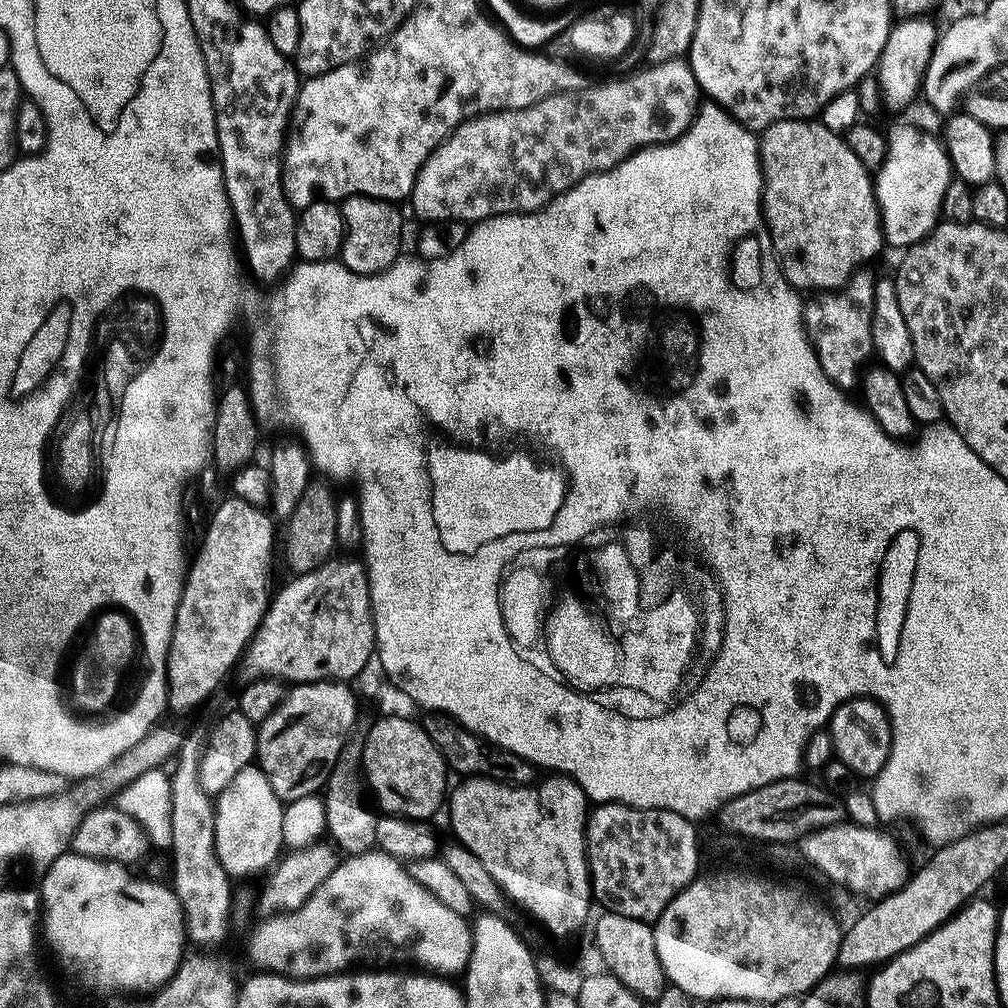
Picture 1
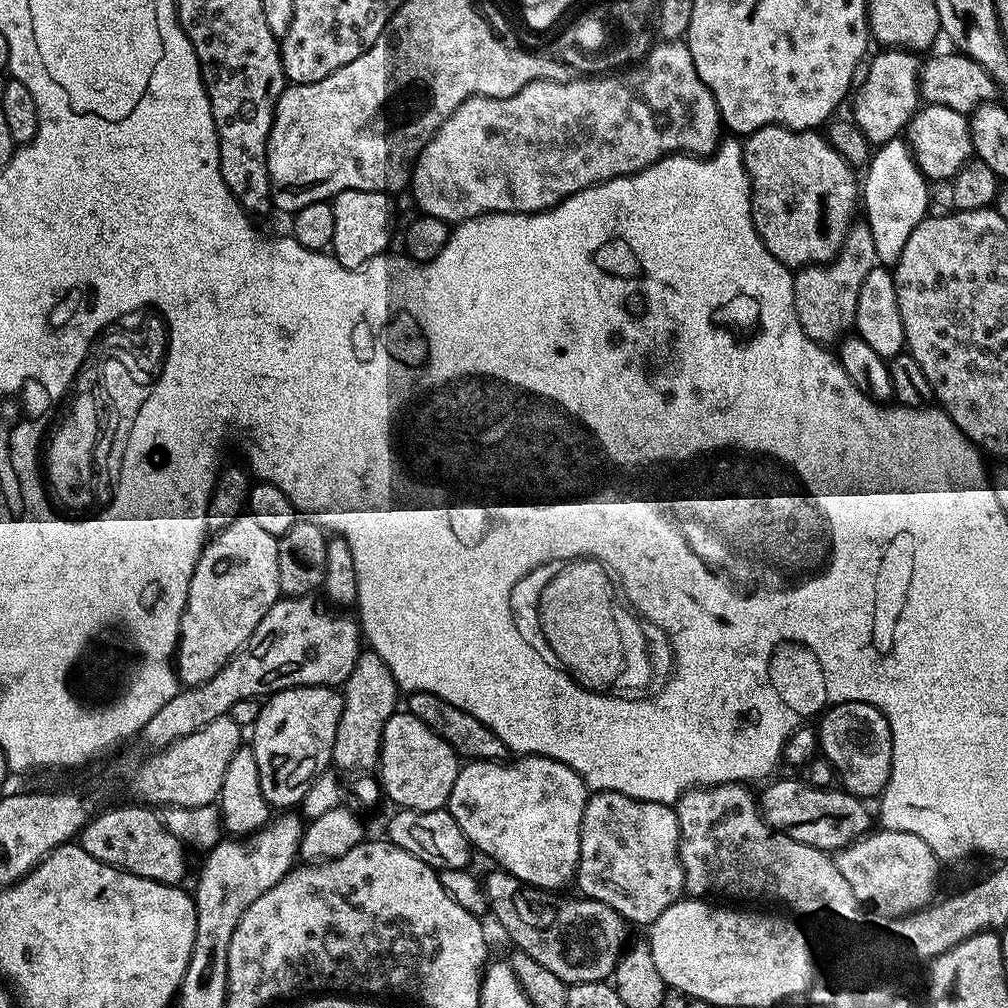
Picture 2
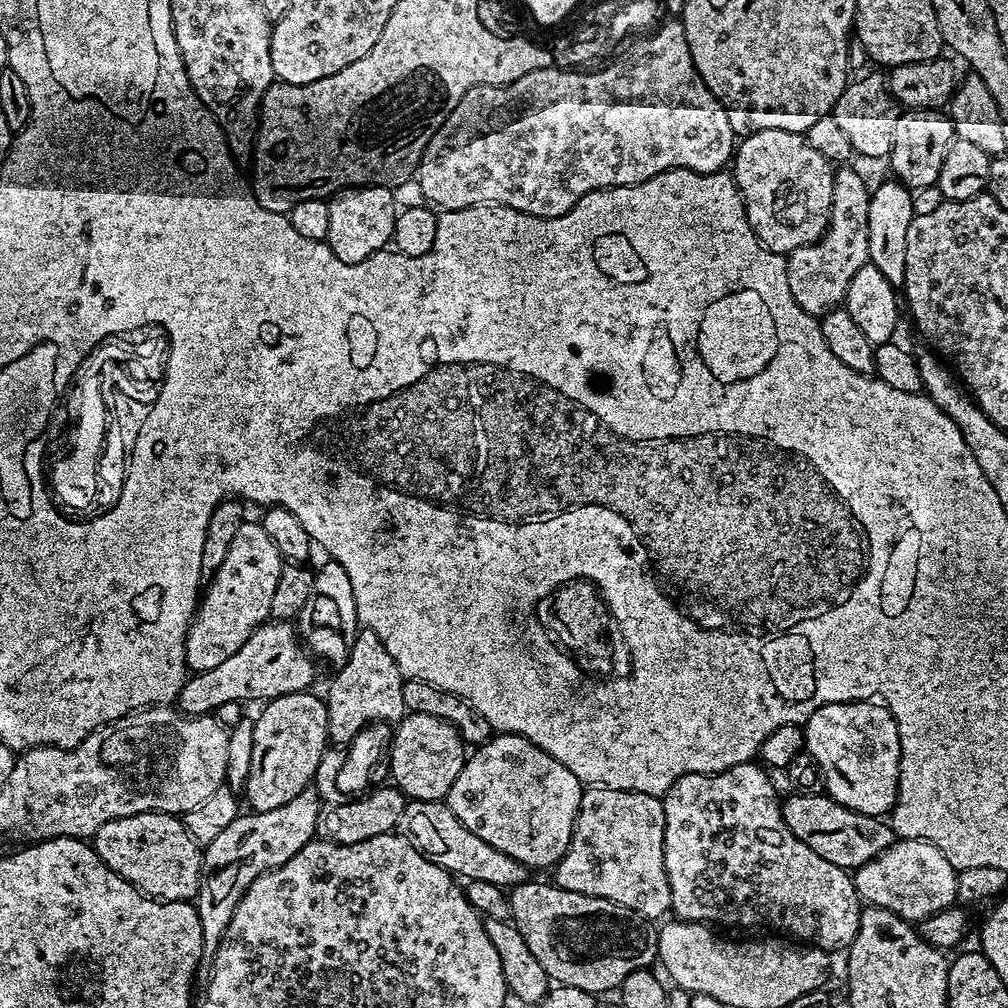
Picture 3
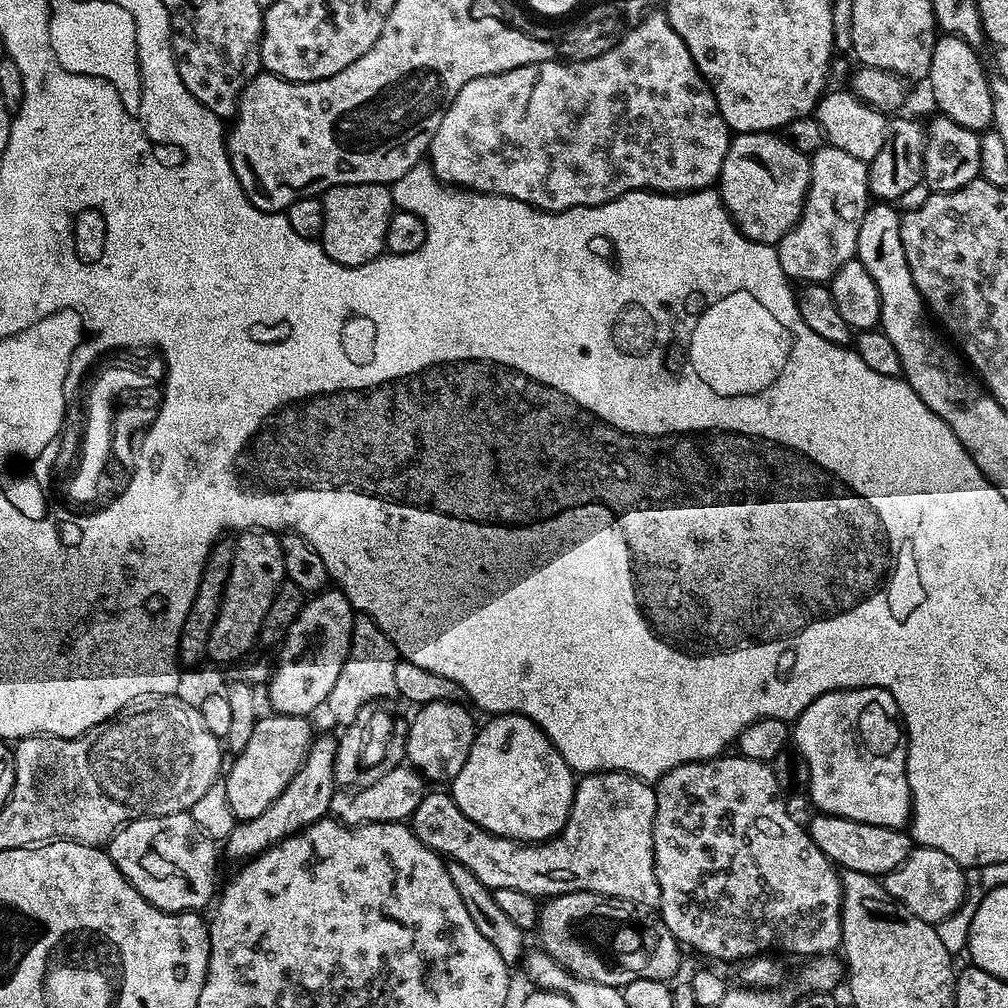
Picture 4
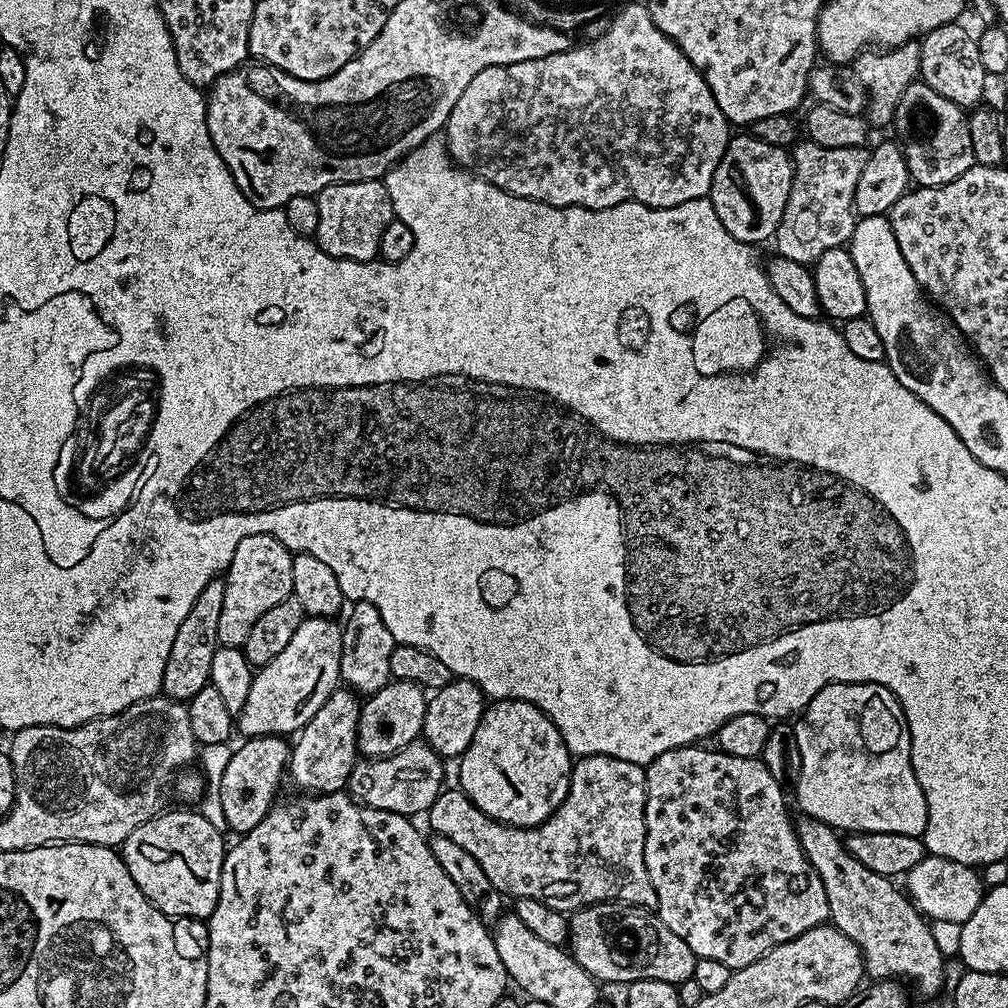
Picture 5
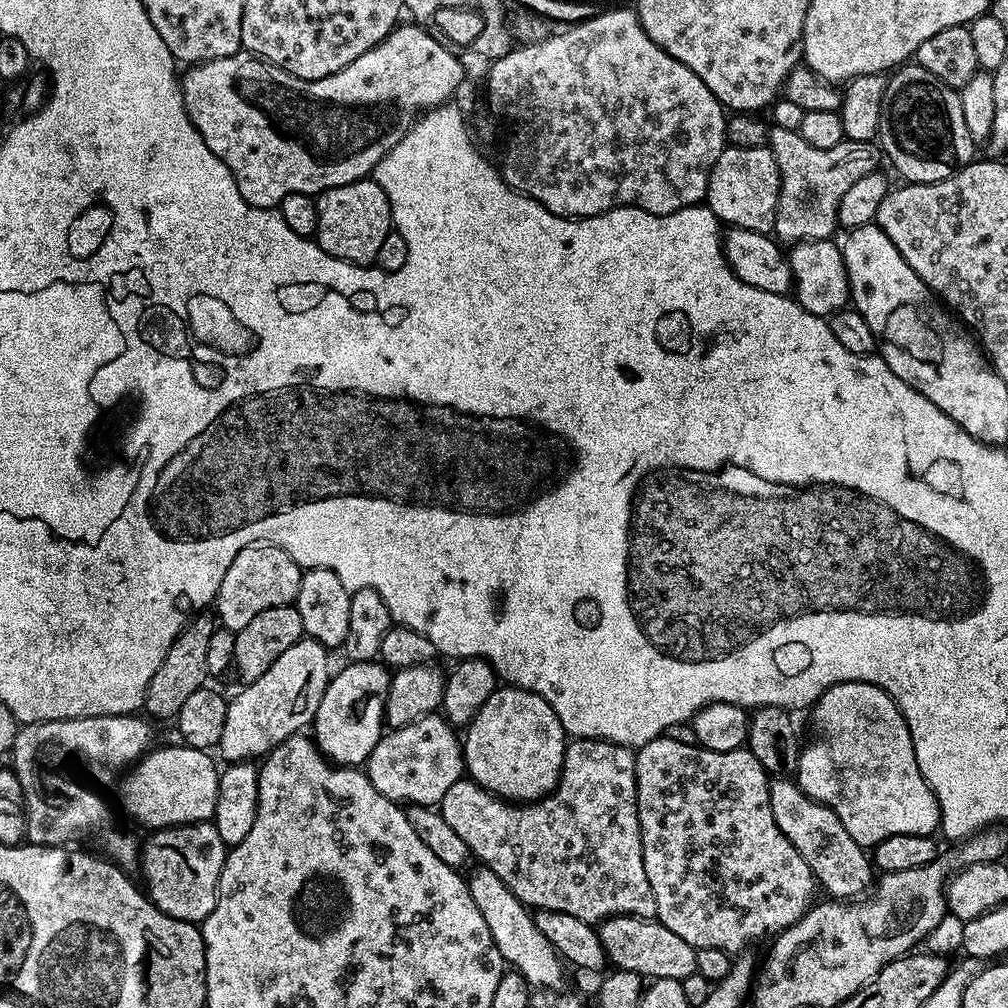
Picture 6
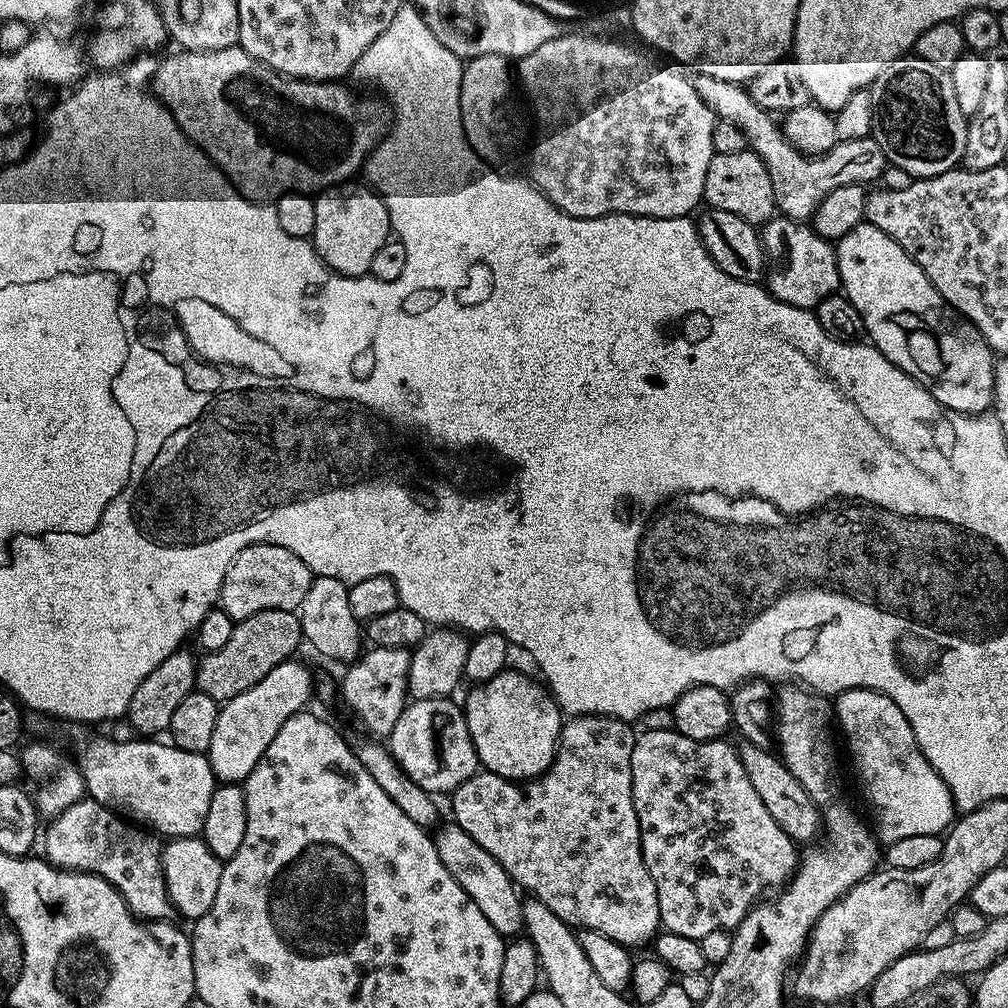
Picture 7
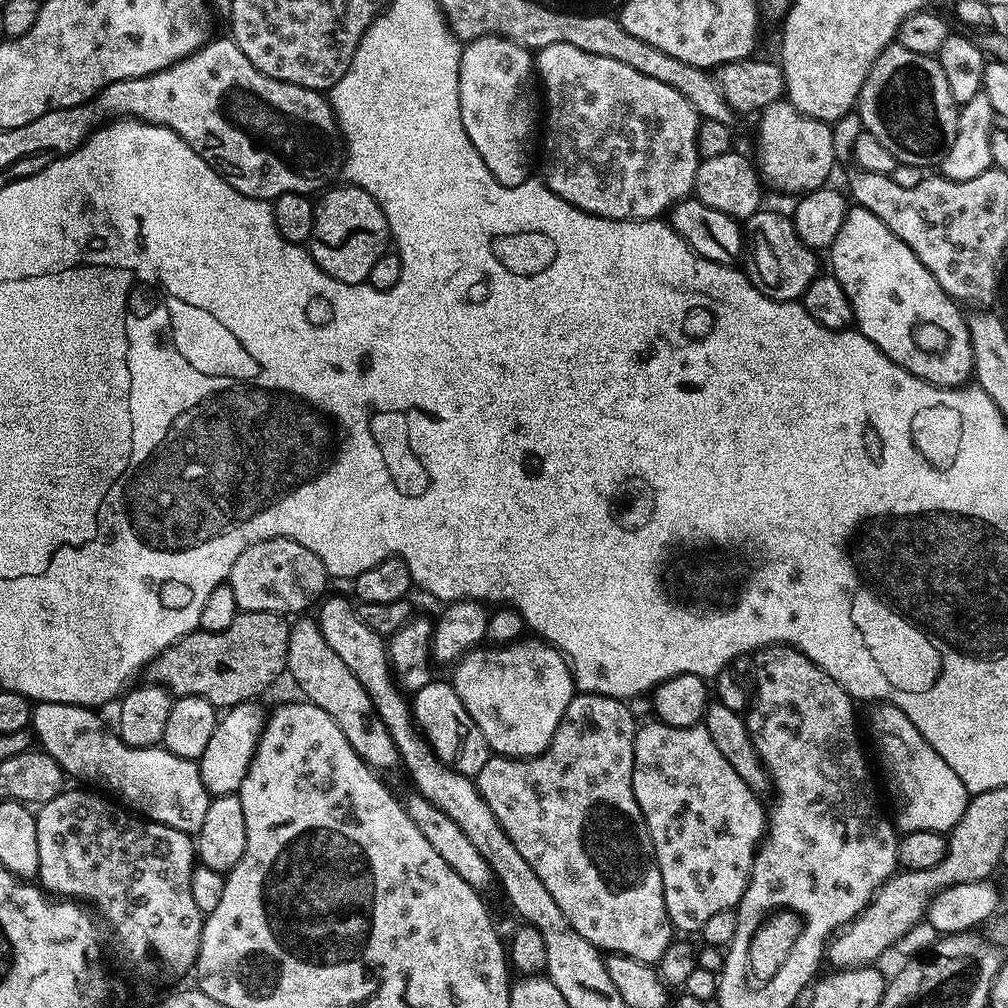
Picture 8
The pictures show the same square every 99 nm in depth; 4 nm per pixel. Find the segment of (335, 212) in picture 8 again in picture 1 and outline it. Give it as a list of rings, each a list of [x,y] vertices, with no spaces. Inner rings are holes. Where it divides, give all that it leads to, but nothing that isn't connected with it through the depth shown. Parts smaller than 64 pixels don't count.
[[[347,196],[342,202],[344,213],[344,241],[339,259],[354,274],[373,276],[386,270],[401,255],[400,235],[404,232],[404,220],[395,203],[373,196]]]

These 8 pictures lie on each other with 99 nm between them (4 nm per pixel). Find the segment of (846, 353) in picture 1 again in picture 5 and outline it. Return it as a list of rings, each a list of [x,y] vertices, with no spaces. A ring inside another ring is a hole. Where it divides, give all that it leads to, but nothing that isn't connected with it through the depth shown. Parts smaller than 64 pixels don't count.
[[[804,138],[791,149],[790,155],[792,158],[792,189],[790,198],[786,202],[786,210],[782,214],[782,222],[774,237],[775,251],[782,258],[790,258],[790,262],[812,266],[828,250],[845,247],[851,241],[852,231],[858,219],[854,206],[854,189],[858,186],[862,166],[866,166],[868,161],[868,152],[863,147],[827,148]]]

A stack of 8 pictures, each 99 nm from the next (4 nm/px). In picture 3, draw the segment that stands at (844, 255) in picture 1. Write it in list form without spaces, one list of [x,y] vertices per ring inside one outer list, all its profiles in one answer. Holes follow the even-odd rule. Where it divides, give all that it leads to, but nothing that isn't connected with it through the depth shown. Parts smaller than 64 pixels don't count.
[[[762,130],[761,132],[752,132],[749,136],[743,137],[735,145],[734,155],[730,161],[730,175],[736,182],[736,189],[740,192],[740,197],[746,210],[746,218],[750,222],[750,226],[754,230],[756,237],[767,246],[769,253],[787,254],[796,250],[798,246],[814,244],[820,239],[820,235],[828,229],[828,218],[830,216],[830,206],[832,205],[834,168],[826,158],[822,158],[822,154],[818,154],[818,150],[814,150],[814,146],[810,146],[810,142],[801,133],[787,132],[786,130]]]

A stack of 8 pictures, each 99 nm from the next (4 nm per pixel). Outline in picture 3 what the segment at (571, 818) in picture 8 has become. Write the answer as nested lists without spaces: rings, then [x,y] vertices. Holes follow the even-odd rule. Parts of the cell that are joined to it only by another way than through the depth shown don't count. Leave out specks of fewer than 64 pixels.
[[[585,787],[580,794],[580,809],[576,815],[570,846],[564,857],[554,865],[554,884],[568,891],[577,891],[578,894],[597,896],[621,904],[649,922],[656,922],[659,916],[667,917],[672,911],[672,903],[664,857],[665,826],[664,801],[661,797],[617,788]],[[408,800],[402,810],[398,832],[406,838],[406,842],[410,842],[410,846],[414,846],[414,850],[418,850],[418,854],[430,858],[430,862],[442,866],[457,877],[464,876],[465,881],[494,882],[499,888],[508,890],[529,879],[529,869],[510,858],[510,854],[494,850],[490,842],[482,842],[478,834],[466,830],[466,826],[458,822],[444,800]]]

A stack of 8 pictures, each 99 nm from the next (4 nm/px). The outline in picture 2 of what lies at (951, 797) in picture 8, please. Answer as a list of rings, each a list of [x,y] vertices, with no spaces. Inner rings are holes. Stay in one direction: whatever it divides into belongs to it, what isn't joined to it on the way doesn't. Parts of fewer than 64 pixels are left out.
[[[869,704],[829,707],[819,717],[818,735],[819,751],[832,763],[843,791],[861,798],[876,798],[883,793],[892,769],[892,735],[886,718],[877,708]]]

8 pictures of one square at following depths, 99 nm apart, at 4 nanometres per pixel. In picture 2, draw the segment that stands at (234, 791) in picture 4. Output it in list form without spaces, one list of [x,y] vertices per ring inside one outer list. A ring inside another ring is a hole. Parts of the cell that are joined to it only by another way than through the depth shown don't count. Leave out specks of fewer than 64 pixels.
[[[322,684],[287,688],[261,703],[256,723],[250,729],[250,747],[258,762],[262,794],[273,809],[288,810],[299,805],[316,777],[330,768],[334,734],[338,734],[343,709],[343,695],[335,687]]]

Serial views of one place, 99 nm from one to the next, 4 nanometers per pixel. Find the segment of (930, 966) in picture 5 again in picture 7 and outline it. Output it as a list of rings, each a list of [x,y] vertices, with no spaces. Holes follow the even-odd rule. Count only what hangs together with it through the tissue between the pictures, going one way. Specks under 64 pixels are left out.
[[[745,743],[739,745],[738,751],[742,767],[746,770],[746,778],[750,778],[754,791],[758,793],[758,798],[762,798],[770,818],[778,822],[778,826],[790,839],[797,842],[815,841],[812,839],[816,835],[819,837],[822,832],[822,813],[816,807],[813,793],[806,791],[804,784],[798,782],[794,774],[790,774],[790,770],[775,751]]]

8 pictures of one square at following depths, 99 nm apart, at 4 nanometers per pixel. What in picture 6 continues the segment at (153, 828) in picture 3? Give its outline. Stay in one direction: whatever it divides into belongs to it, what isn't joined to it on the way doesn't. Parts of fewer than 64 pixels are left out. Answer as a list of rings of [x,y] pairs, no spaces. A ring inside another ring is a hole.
[[[209,821],[198,822],[196,824],[177,825],[173,828],[157,829],[149,836],[151,837],[148,840],[145,839],[145,842],[143,843],[140,859],[140,870],[143,870],[144,878],[148,884],[147,888],[147,884],[145,882],[146,892],[149,899],[156,905],[156,908],[162,910],[167,914],[167,916],[173,917],[175,920],[190,921],[195,924],[203,923],[203,920],[205,920],[205,918],[213,912],[214,906],[217,904],[217,886],[220,884],[222,866],[224,865],[225,858],[228,853],[228,846],[222,842],[222,838],[218,835],[217,828]]]

